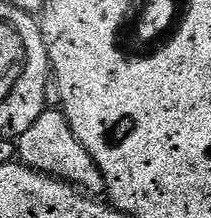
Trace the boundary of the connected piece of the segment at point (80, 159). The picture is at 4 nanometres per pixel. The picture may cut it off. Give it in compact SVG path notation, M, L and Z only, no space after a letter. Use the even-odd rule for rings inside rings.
M47 107L46 111L24 130L24 134L17 137L16 156L21 163L43 172L46 176L56 176L59 180L65 180L67 184L73 184L81 188L87 194L98 194L103 191L102 175L88 150L80 146L80 138L72 134L72 126L68 124L68 118L57 107Z

